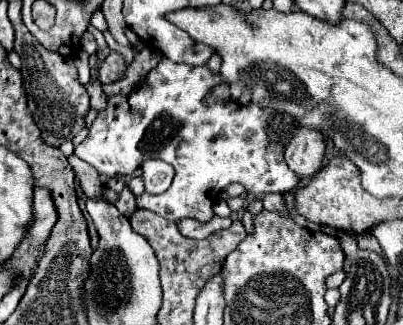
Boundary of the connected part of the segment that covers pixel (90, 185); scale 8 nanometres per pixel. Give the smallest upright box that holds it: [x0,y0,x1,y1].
[67,154,105,200]

